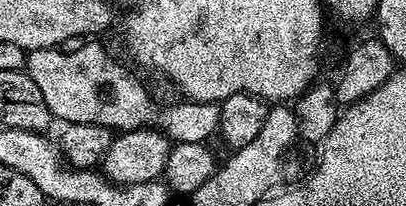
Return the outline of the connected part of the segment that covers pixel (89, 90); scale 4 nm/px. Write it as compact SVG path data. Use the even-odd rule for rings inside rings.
M81 42L74 52L65 52L64 47L44 48L28 53L27 71L29 77L39 86L43 94L43 102L51 110L51 114L58 121L65 124L74 124L75 122L91 122L99 126L107 126L121 132L130 132L136 128L157 128L169 137L173 144L182 144L183 142L199 142L200 144L212 141L212 136L218 135L221 126L221 105L220 103L208 104L198 100L182 99L181 104L173 104L169 112L161 116L161 108L155 101L149 97L149 92L137 80L132 80L99 45L97 42Z

